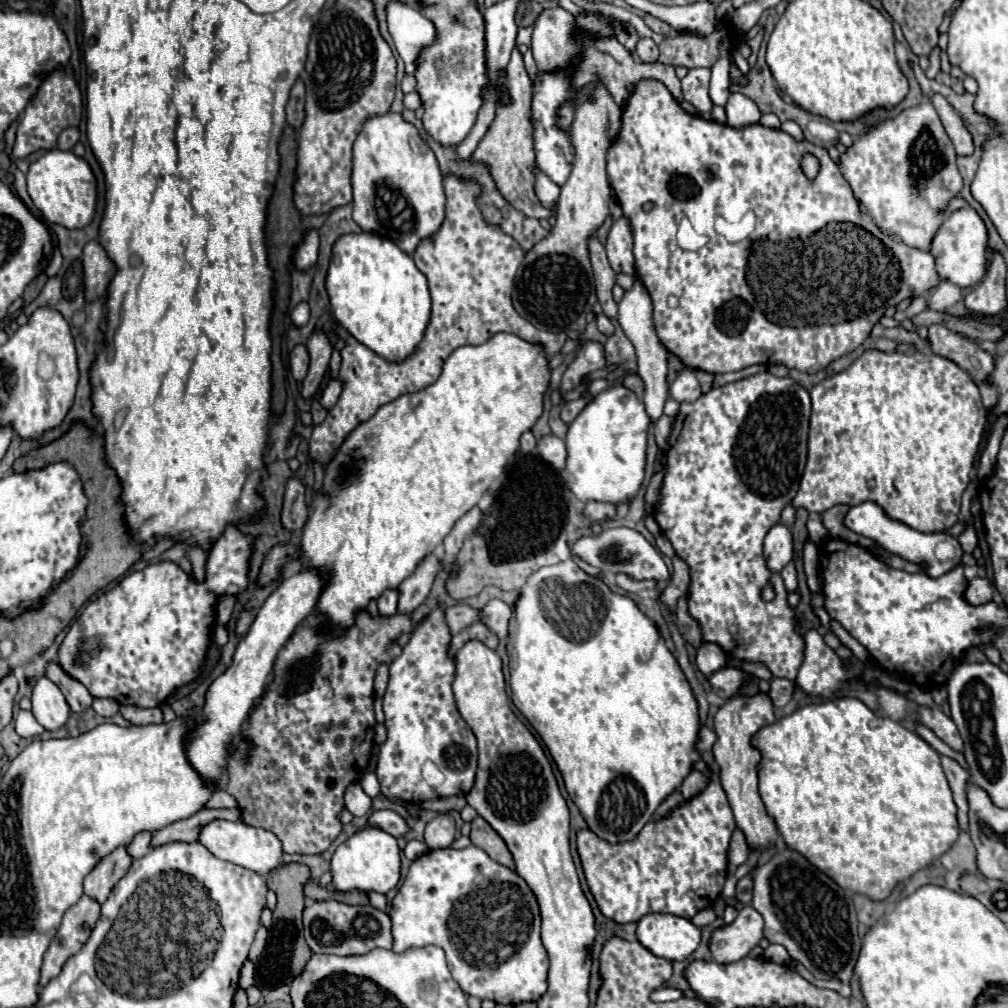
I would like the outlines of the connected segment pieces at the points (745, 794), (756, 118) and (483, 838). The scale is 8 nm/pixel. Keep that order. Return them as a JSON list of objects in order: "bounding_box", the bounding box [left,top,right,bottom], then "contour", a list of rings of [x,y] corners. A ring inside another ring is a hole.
[{"bounding_box":[714,692,778,848],"contour":[[[762,692],[754,696],[732,696],[730,700],[726,700],[724,706],[718,708],[714,716],[714,730],[718,736],[714,744],[714,758],[716,758],[716,764],[720,766],[720,782],[728,796],[730,808],[734,810],[736,826],[746,834],[750,848],[754,846],[766,848],[776,840],[776,834],[778,834],[774,818],[766,812],[766,806],[758,792],[758,766],[762,756],[760,756],[760,750],[752,744],[752,738],[762,728],[774,722],[776,722],[776,716],[774,716],[772,702]]]},{"bounding_box":[726,94,760,128],"contour":[[[732,94],[728,104],[726,104],[726,116],[728,116],[728,126],[732,128],[746,128],[750,124],[758,124],[760,122],[760,112],[758,106],[748,100],[742,94]]]},{"bounding_box":[470,816,516,870],"contour":[[[476,816],[472,820],[472,832],[470,832],[470,840],[474,846],[482,848],[492,860],[500,862],[502,866],[510,868],[510,870],[516,870],[514,866],[514,858],[506,846],[506,842],[498,836],[498,832],[480,816]]]}]

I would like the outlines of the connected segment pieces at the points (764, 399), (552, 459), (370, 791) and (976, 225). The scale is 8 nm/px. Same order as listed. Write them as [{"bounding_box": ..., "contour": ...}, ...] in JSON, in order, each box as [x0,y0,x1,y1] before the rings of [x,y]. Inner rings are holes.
[{"bounding_box":[656,372,810,680],"contour":[[[760,372],[754,374],[750,378],[738,380],[738,382],[730,382],[718,388],[712,388],[710,392],[702,394],[698,400],[694,402],[682,402],[680,404],[680,412],[674,420],[674,428],[672,434],[668,438],[668,448],[666,448],[666,476],[664,476],[664,488],[662,488],[662,500],[656,508],[656,522],[662,528],[664,536],[670,540],[670,544],[674,546],[676,554],[690,566],[690,590],[688,590],[688,610],[690,614],[698,620],[700,628],[702,628],[702,638],[706,642],[716,642],[726,654],[740,658],[740,660],[750,660],[750,662],[762,662],[766,664],[774,676],[778,678],[786,678],[786,680],[796,680],[796,672],[798,672],[798,664],[802,662],[802,636],[796,634],[794,630],[794,610],[788,606],[788,592],[782,584],[780,574],[774,574],[766,568],[766,560],[762,556],[762,542],[766,538],[766,534],[770,532],[772,526],[776,526],[780,522],[780,514],[782,510],[790,504],[790,500],[796,496],[798,492],[798,484],[804,472],[804,464],[806,464],[806,442],[808,442],[808,418],[810,418],[810,394],[806,392],[804,386],[800,386],[798,382],[794,382],[792,378],[778,378],[770,372]],[[766,582],[774,584],[774,592],[776,598],[772,602],[764,602],[760,598],[760,590],[764,588]]]},{"bounding_box":[538,434,566,470],"contour":[[[548,434],[548,436],[538,440],[538,454],[540,454],[542,460],[546,460],[548,464],[552,464],[558,470],[562,470],[564,464],[566,464],[566,446],[564,446],[564,440],[560,440],[554,434]]]},{"bounding_box":[360,772,380,798],"contour":[[[366,772],[366,774],[362,776],[360,784],[362,784],[364,792],[366,792],[370,798],[376,798],[376,796],[380,794],[380,784],[378,784],[378,780],[376,780],[376,774],[374,774],[374,772]]]},{"bounding_box":[930,206,988,288],"contour":[[[966,206],[948,214],[930,244],[938,276],[960,288],[970,288],[976,282],[980,282],[980,278],[986,272],[986,242],[988,242],[988,232],[976,210]]]}]

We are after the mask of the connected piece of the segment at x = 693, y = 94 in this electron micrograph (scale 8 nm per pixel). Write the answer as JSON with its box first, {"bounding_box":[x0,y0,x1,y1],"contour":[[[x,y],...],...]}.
{"bounding_box":[682,68,712,120],"contour":[[[694,68],[682,78],[682,92],[684,100],[688,100],[698,116],[712,120],[712,102],[708,98],[708,82],[710,82],[710,70],[708,68]]]}

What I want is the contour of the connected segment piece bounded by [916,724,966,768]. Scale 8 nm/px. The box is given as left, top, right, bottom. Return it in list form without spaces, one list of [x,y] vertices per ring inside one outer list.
[[[916,724],[916,728],[918,728],[918,734],[920,734],[920,736],[922,736],[922,738],[924,738],[924,740],[926,740],[926,742],[928,742],[928,744],[934,748],[934,750],[938,750],[940,754],[952,756],[954,760],[958,760],[958,762],[960,762],[960,764],[966,768],[966,760],[962,760],[962,754],[960,754],[960,752],[954,752],[952,748],[948,748],[948,746],[946,746],[942,740],[938,740],[938,738],[936,738],[936,736],[934,736],[934,734],[932,734],[932,732],[926,728],[926,726]]]

